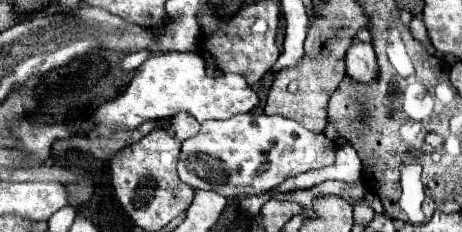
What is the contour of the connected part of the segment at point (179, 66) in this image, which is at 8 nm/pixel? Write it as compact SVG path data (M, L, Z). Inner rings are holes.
M163 53L149 57L139 67L125 93L121 93L115 101L103 103L95 111L93 121L107 127L117 125L121 129L137 129L149 119L167 119L185 111L203 123L207 119L229 119L237 113L249 113L257 103L257 93L241 75L229 73L221 77L207 77L203 59L197 53Z

